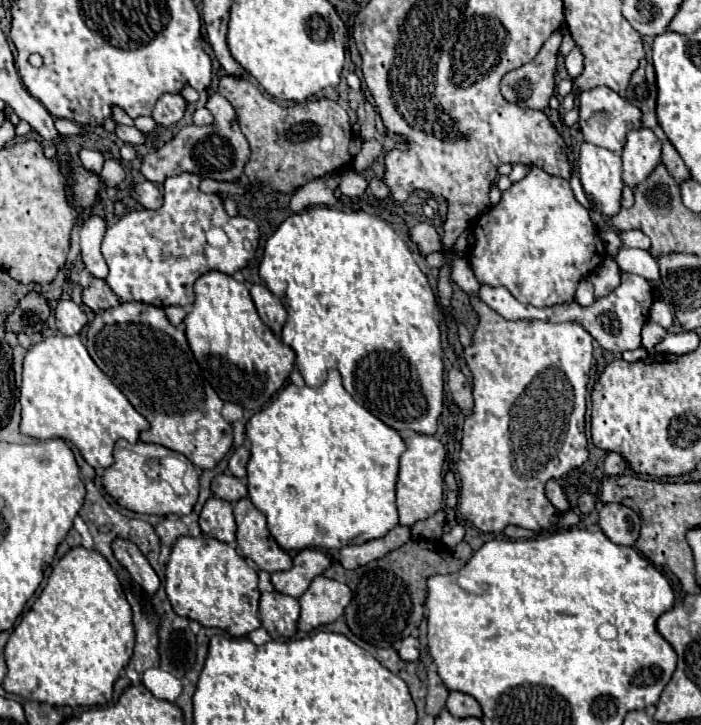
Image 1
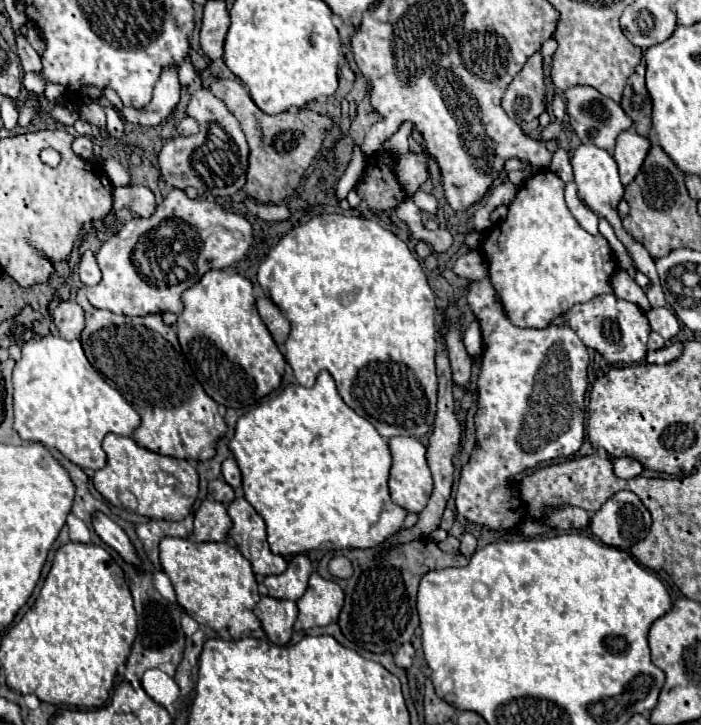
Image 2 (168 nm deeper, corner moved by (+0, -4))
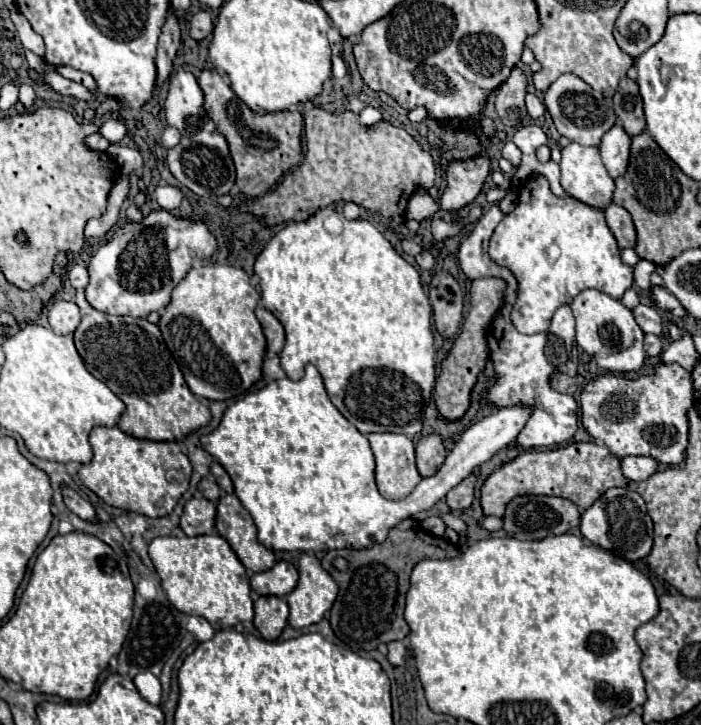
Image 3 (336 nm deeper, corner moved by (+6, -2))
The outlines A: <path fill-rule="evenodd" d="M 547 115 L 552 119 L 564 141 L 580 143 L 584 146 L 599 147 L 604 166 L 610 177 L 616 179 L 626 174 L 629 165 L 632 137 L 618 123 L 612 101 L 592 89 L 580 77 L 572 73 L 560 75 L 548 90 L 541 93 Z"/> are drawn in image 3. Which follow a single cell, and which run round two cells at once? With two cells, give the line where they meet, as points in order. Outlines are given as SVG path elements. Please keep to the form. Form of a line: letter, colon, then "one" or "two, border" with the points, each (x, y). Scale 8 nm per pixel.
A: two, border (617, 123), (601, 138), (599, 146)

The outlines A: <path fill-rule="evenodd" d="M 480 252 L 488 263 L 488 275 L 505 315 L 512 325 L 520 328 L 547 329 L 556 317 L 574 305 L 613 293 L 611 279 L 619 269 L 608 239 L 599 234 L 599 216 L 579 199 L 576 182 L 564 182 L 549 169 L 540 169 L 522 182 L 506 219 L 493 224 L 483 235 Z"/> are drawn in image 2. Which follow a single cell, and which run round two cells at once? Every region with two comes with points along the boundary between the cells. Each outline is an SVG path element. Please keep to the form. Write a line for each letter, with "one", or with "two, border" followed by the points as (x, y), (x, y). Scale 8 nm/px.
A: two, border (565, 182), (563, 190), (564, 200), (569, 212), (591, 234), (599, 234)

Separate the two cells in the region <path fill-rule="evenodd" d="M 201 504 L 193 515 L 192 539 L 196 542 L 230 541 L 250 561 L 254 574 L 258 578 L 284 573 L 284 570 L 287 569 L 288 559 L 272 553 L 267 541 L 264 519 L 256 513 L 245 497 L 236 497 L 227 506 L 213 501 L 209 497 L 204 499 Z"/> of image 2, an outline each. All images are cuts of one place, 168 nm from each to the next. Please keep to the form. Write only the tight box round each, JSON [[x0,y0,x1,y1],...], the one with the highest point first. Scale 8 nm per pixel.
[[226,497,288,577],[192,497,232,542]]

